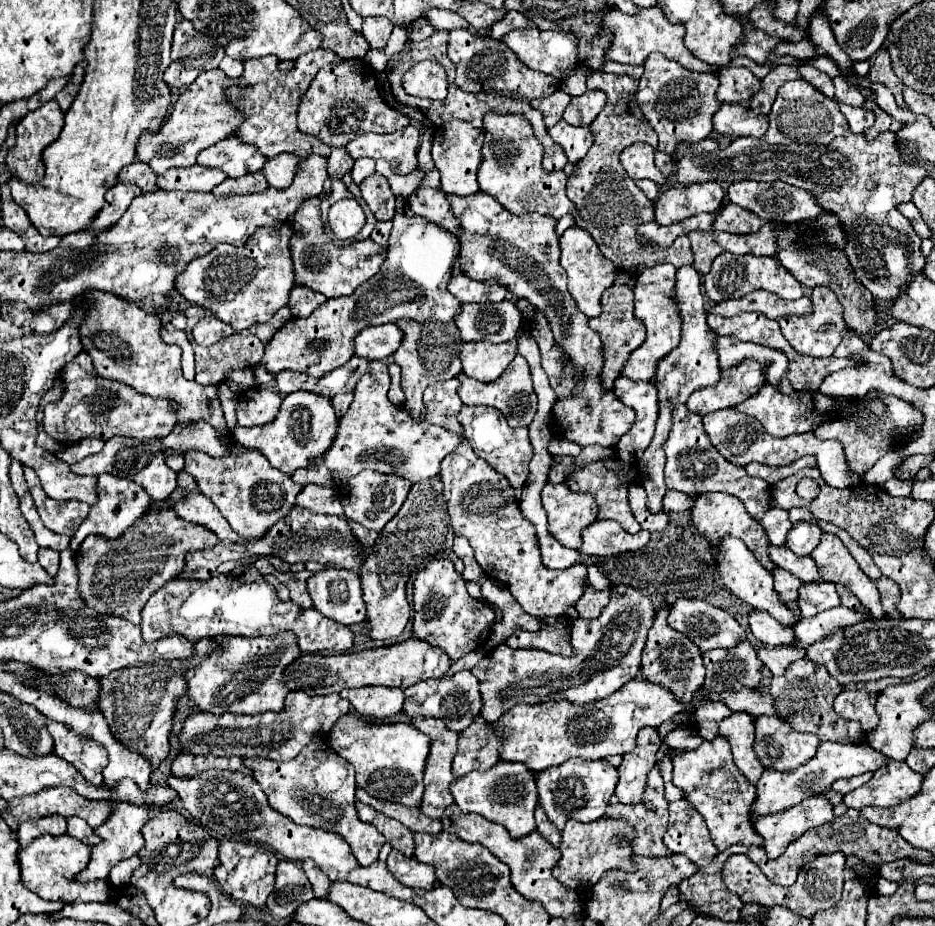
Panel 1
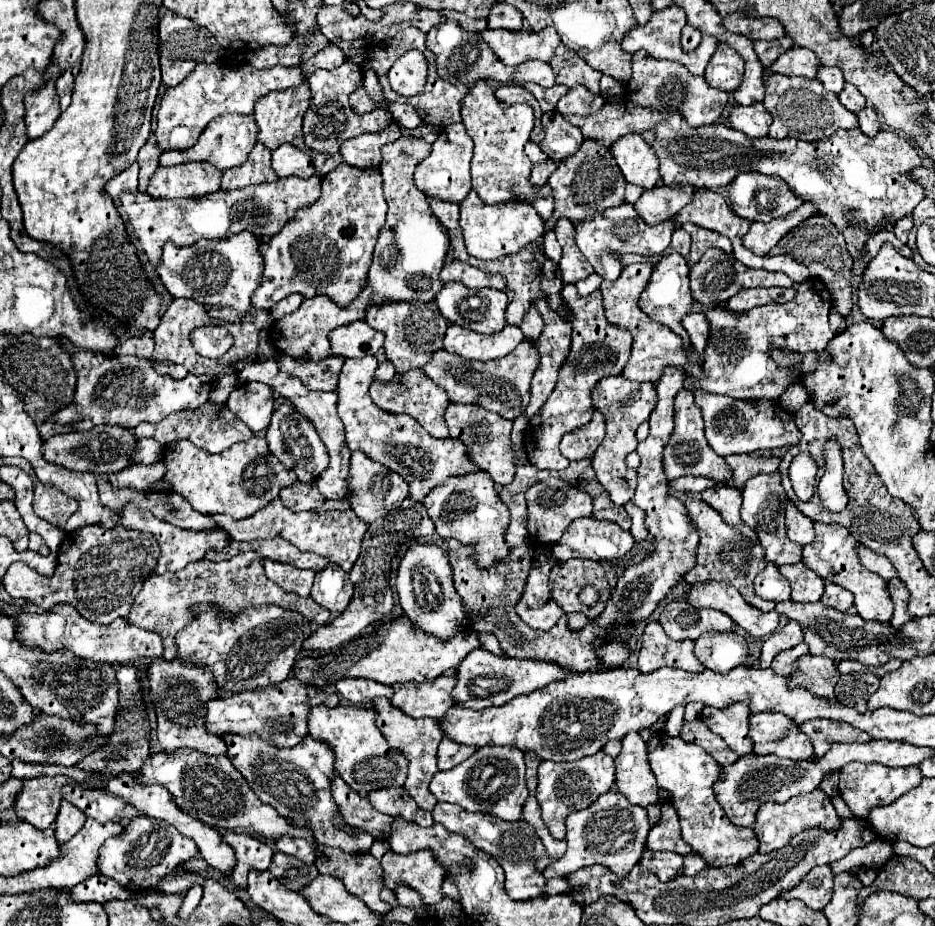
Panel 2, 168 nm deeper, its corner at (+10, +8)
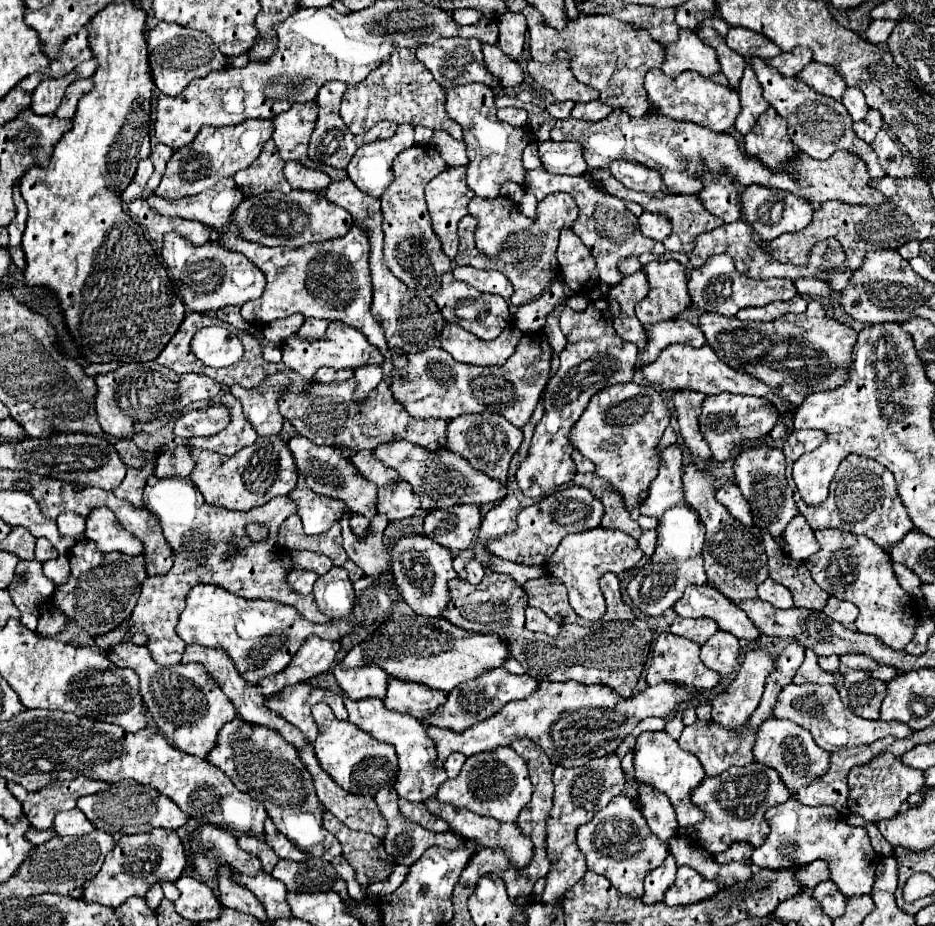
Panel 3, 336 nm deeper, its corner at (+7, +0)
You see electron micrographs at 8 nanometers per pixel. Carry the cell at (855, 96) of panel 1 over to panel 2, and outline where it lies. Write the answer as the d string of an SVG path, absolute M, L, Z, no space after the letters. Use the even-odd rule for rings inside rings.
M845 84L845 90L839 94L839 100L853 114L861 112L861 108L865 108L865 104L867 104L865 96L861 96L861 92L853 84Z

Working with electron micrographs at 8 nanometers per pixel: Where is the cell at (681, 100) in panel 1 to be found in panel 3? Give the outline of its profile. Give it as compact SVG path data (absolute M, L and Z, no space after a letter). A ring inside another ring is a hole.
M652 68L644 78L644 88L648 92L648 104L652 110L658 110L660 114L672 116L676 120L690 120L698 126L710 128L712 132L726 132L732 128L740 110L740 98L736 90L712 84L712 80L704 80L698 72L668 76L662 70Z

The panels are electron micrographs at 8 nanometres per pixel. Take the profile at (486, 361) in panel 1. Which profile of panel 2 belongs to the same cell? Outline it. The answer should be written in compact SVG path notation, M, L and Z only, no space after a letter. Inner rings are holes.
M451 324L445 332L443 346L447 352L459 354L467 360L497 360L501 356L507 356L517 348L517 344L523 340L523 332L519 326L505 326L501 332L485 336L477 334L469 328Z

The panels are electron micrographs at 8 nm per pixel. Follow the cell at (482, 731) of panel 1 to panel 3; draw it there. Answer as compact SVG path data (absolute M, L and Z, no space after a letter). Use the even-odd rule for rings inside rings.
M450 754L448 760L444 762L444 768L448 772L448 778L456 778L458 772L462 770L464 762L466 762L466 756L464 754Z

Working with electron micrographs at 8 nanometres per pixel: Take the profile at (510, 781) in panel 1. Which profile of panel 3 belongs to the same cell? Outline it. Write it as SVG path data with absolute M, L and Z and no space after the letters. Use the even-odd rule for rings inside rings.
M510 746L496 748L486 754L474 754L466 760L460 774L440 784L436 800L452 804L458 810L470 810L480 816L490 816L498 822L516 822L520 810L532 798L532 782L524 758L518 756Z

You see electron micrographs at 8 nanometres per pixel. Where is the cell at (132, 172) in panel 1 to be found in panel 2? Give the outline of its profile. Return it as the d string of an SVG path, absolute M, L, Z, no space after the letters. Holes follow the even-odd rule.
M151 134L151 138L141 146L139 158L137 158L141 166L139 170L139 190L141 192L147 190L147 184L159 166L159 156L161 156L161 148L157 148L157 140L153 140L153 134Z

